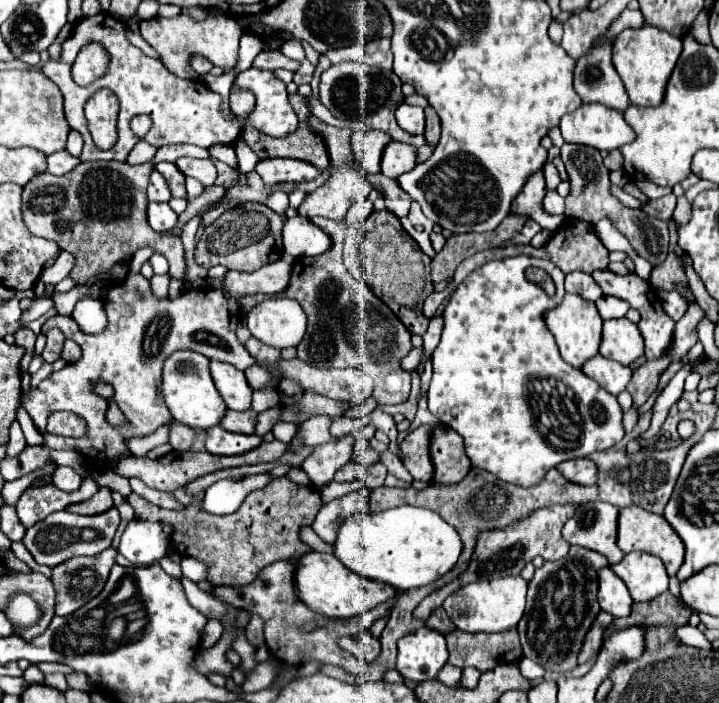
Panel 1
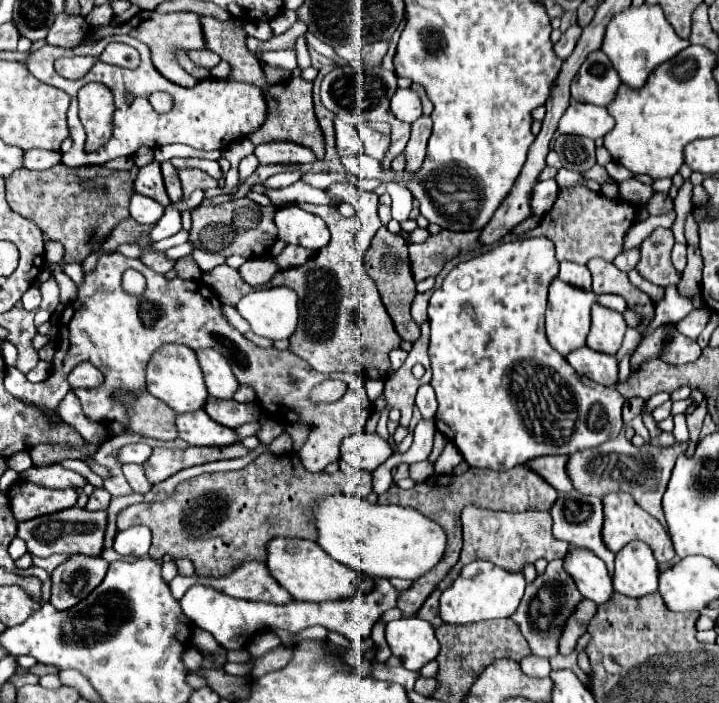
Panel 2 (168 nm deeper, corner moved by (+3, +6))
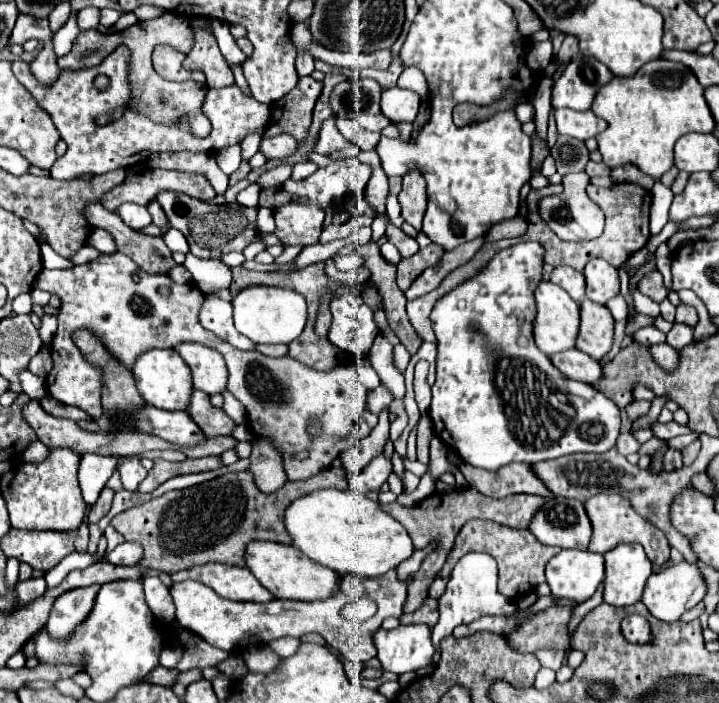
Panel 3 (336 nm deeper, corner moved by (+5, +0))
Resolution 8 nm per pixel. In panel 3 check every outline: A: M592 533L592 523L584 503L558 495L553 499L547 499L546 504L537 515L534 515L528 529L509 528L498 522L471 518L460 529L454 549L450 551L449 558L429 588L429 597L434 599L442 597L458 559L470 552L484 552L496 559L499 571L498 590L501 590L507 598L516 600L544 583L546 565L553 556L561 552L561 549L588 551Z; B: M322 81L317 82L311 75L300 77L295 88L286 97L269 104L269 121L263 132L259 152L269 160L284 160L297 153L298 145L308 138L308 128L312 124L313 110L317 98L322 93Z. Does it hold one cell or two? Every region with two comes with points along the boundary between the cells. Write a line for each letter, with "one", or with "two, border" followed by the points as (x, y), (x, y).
A: two, border (528, 529), (543, 543), (560, 549)
B: two, border (263, 138), (279, 133), (288, 133), (299, 143)

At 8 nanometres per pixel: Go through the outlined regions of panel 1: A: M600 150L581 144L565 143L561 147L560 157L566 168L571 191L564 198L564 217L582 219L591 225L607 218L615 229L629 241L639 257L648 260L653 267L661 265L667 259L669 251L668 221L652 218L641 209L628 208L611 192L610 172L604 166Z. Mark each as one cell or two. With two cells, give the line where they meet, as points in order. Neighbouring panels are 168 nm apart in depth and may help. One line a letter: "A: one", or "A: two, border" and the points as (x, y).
A: one

